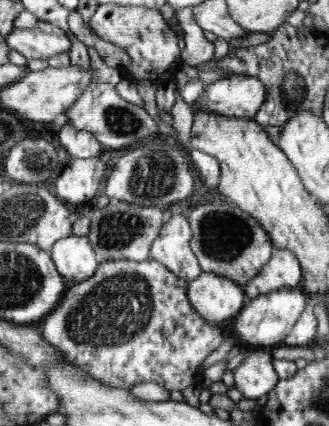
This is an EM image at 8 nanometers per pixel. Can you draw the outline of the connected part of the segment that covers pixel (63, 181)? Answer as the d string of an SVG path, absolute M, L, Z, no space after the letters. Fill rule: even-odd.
M72 158L57 178L55 192L63 202L71 202L72 205L90 201L103 182L105 168L101 158Z

